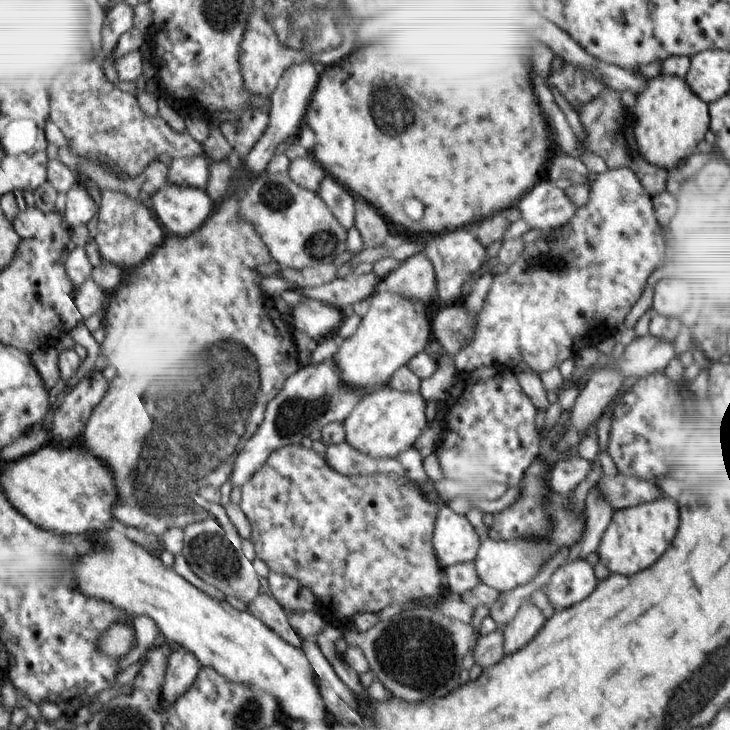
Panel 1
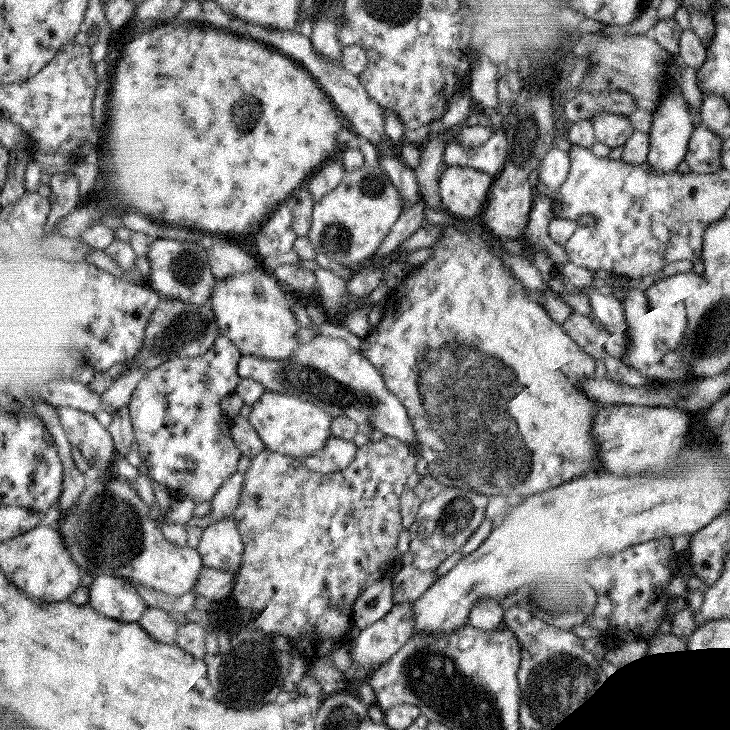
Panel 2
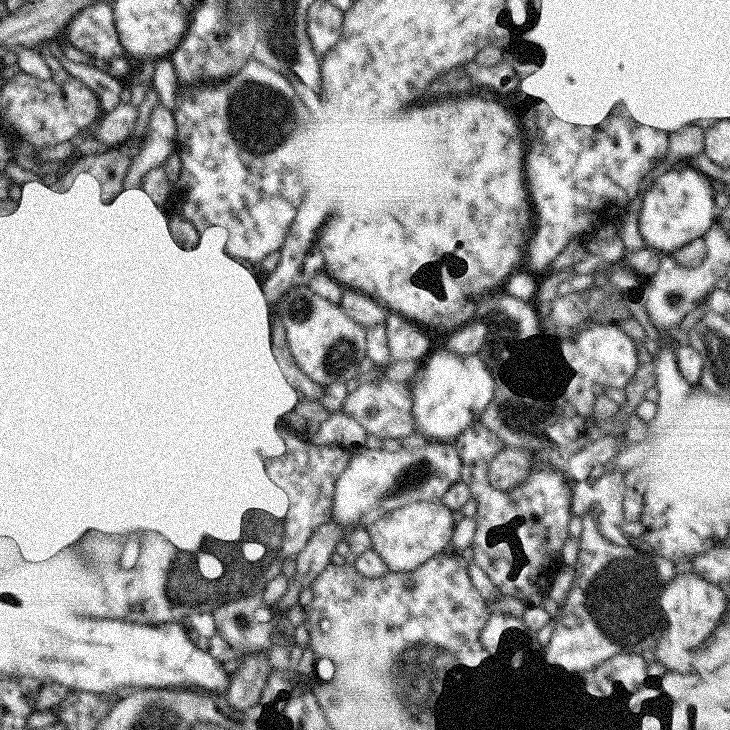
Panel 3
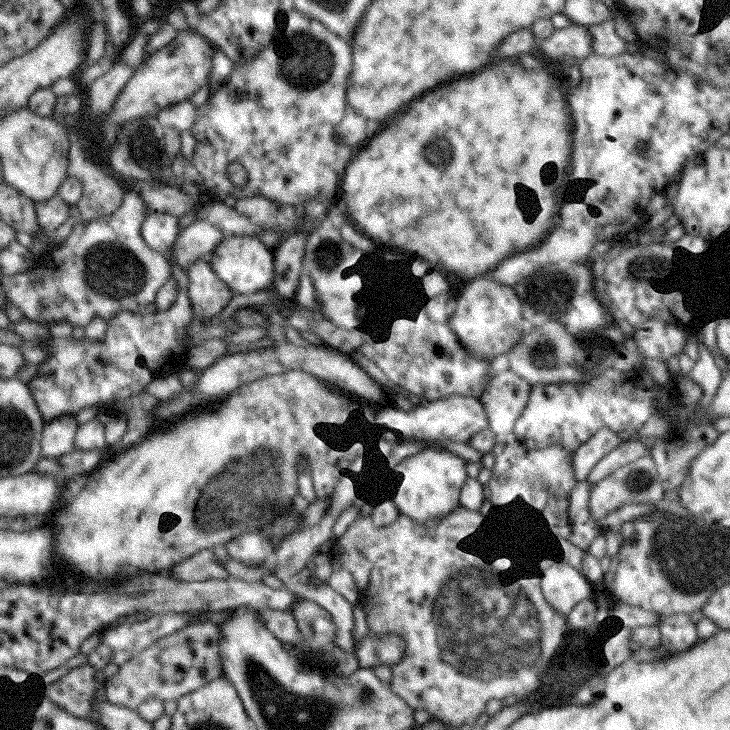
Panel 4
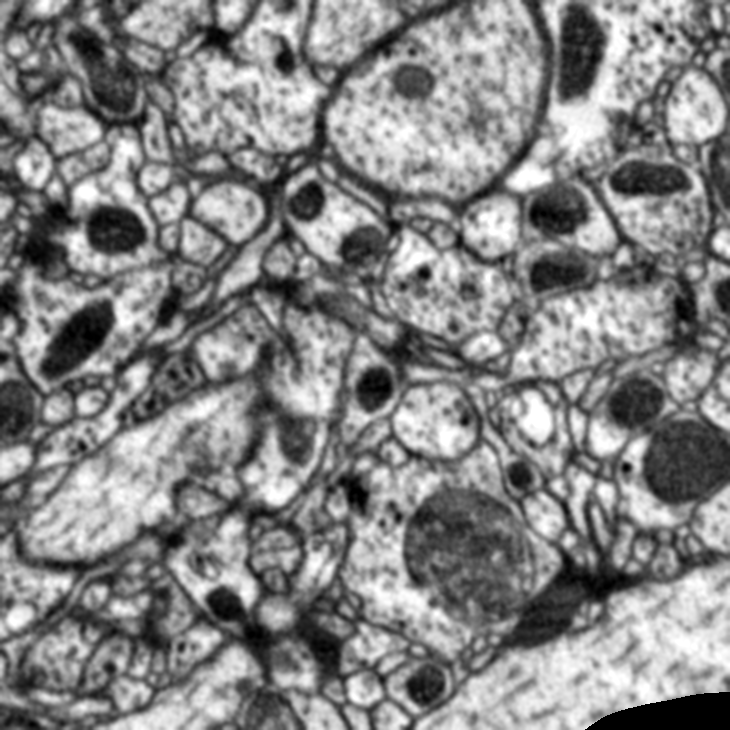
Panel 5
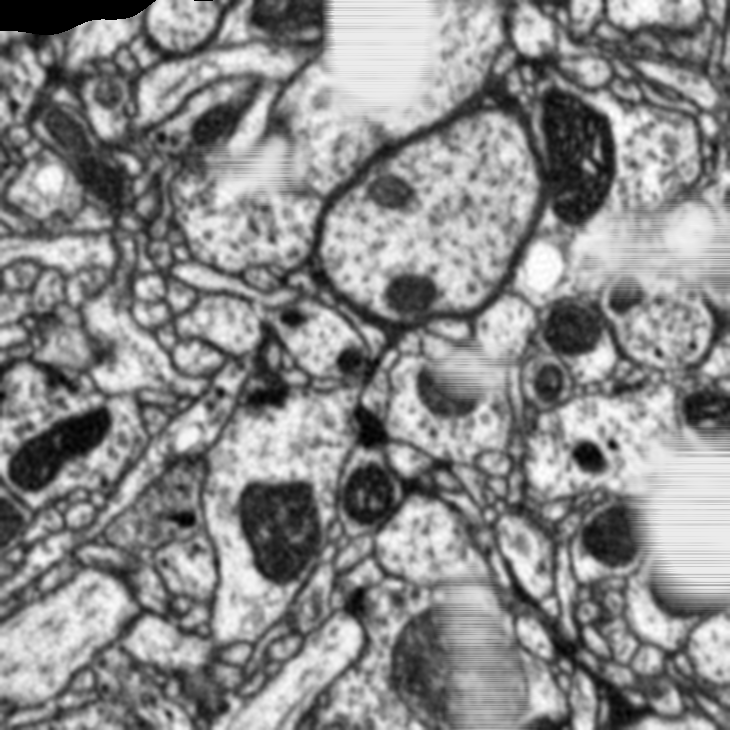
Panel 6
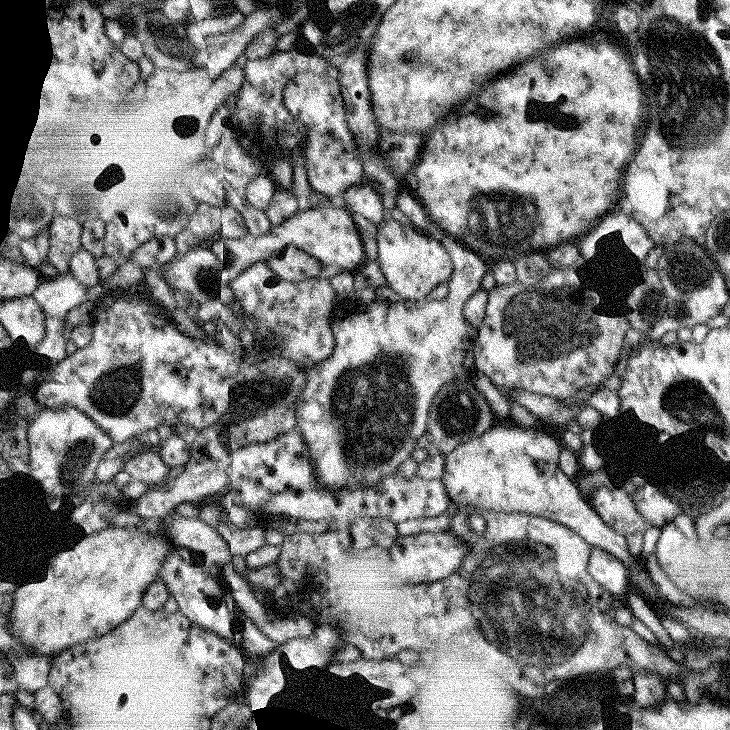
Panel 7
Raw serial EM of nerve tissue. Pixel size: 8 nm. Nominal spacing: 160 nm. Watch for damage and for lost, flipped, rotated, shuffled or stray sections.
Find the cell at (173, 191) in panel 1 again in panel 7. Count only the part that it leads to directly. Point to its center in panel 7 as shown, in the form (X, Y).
(329, 233)

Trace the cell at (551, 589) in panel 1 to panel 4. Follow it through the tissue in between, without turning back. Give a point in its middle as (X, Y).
(677, 633)

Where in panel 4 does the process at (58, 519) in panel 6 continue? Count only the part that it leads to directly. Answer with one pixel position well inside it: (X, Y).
(59, 439)

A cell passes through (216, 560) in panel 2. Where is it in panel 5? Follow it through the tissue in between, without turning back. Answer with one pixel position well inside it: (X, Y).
(546, 516)

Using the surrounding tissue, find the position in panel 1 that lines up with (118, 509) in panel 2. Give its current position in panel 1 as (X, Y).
(562, 496)

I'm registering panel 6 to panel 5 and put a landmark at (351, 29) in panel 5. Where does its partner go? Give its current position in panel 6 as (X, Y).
(345, 141)

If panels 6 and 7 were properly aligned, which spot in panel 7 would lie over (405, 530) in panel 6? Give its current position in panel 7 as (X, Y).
(481, 452)

